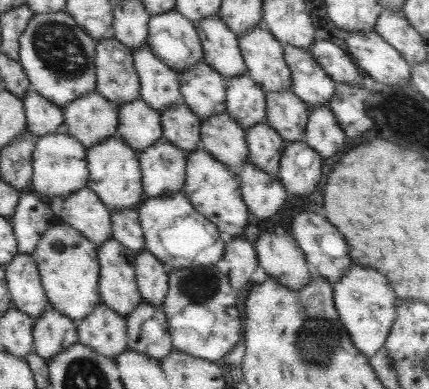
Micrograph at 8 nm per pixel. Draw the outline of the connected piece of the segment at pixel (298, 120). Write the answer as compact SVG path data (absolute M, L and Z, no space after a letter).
M290 89L286 92L268 92L264 97L264 122L278 133L284 143L302 142L309 113L308 105L290 92Z

